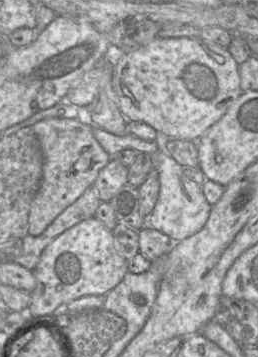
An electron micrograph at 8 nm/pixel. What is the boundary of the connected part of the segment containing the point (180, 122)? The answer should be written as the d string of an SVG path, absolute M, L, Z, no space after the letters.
M199 37L155 38L148 44L136 50L124 53L114 65L112 73L112 86L117 96L117 107L121 114L127 119L127 122L137 121L146 123L154 128L156 132L164 134L169 139L197 142L198 139L225 114L228 108L241 95L242 91L240 89L238 66L239 65L236 63L227 49L204 41Z

